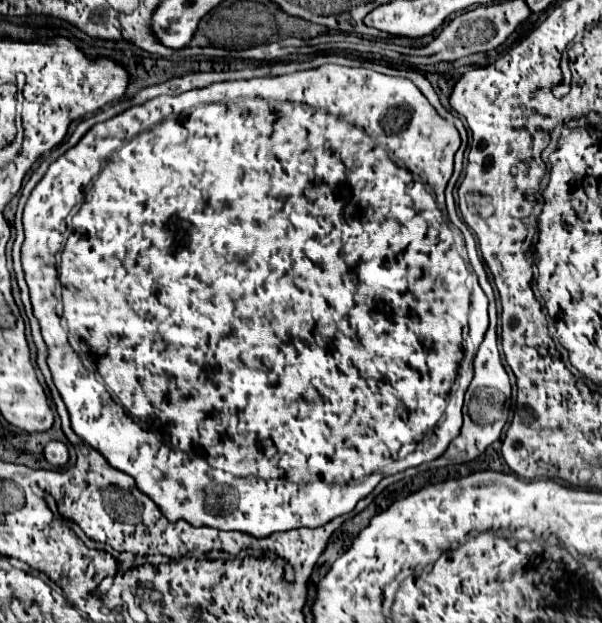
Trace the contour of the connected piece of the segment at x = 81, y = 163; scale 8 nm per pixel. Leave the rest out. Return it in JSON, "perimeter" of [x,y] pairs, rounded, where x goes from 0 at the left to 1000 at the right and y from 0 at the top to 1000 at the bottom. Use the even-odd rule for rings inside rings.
{"perimeter":[[[535,104],[535,108],[525,108],[525,111],[492,114],[492,117],[462,120],[462,124],[425,124],[425,127],[412,127],[412,130],[372,130],[372,133],[355,133],[355,136],[346,136],[346,140],[336,140],[336,143],[319,143],[319,146],[309,146],[309,149],[292,152],[292,156],[269,152],[269,156],[249,159],[236,169],[223,169],[223,172],[203,178],[199,185],[193,185],[193,188],[186,188],[173,197],[156,201],[120,239],[113,239],[106,249],[100,249],[80,268],[70,291],[53,303],[53,310],[43,323],[40,342],[37,342],[40,390],[37,390],[35,398],[35,417],[40,448],[43,448],[47,464],[50,464],[50,483],[53,483],[56,509],[63,512],[70,544],[80,554],[76,583],[83,589],[90,618],[93,618],[93,624],[96,624],[96,631],[100,631],[100,637],[103,637],[103,644],[113,657],[123,695],[133,705],[140,705],[143,711],[150,711],[163,727],[169,727],[173,737],[189,753],[223,766],[226,782],[262,811],[262,817],[272,823],[272,830],[282,839],[289,839],[296,833],[306,833],[319,846],[355,846],[355,849],[365,849],[365,852],[402,852],[402,856],[412,856],[412,859],[429,862],[429,865],[445,862],[445,859],[462,856],[462,852],[482,852],[482,849],[498,849],[498,846],[518,849],[518,846],[542,843],[555,830],[581,823],[598,801],[605,801],[608,795],[615,795],[621,788],[621,782],[628,778],[628,772],[635,766],[654,762],[654,759],[674,756],[678,750],[694,750],[701,743],[728,737],[741,724],[748,708],[764,695],[767,647],[771,647],[771,631],[774,631],[774,621],[777,621],[774,615],[781,615],[781,608],[786,608],[786,576],[812,522],[811,478],[796,457],[794,446],[777,421],[777,413],[761,406],[754,398],[754,380],[751,380],[751,371],[744,368],[746,360],[739,352],[744,350],[739,347],[743,342],[739,303],[744,287],[751,281],[754,246],[757,246],[761,236],[764,236],[764,217],[761,217],[754,197],[734,191],[721,178],[721,172],[708,162],[708,156],[694,143],[688,143],[688,136],[681,136],[678,127],[645,124],[645,120],[625,117],[618,111],[605,111],[605,108],[581,111],[581,108],[565,108],[565,104]],[[126,331],[133,332],[130,342],[111,361],[113,342],[120,339],[120,332]],[[98,409],[100,454],[96,453],[96,427],[93,427],[98,422]],[[95,462],[101,462],[103,469],[100,482],[93,483],[90,464]],[[764,599],[771,599],[771,612],[767,612],[771,618],[764,618],[764,612],[761,612]],[[465,772],[492,775],[492,778],[465,778]]]}

